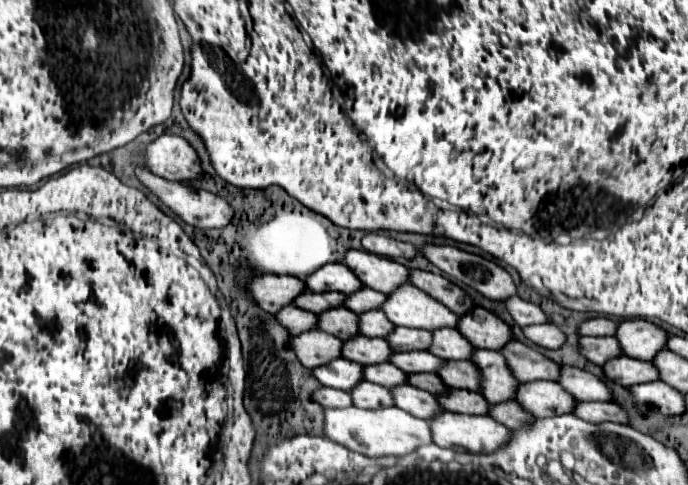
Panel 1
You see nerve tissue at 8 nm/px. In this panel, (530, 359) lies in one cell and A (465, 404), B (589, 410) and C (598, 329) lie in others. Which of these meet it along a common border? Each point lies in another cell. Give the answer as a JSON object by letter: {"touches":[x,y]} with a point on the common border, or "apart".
{"A":"apart","B":"apart","C":"apart"}

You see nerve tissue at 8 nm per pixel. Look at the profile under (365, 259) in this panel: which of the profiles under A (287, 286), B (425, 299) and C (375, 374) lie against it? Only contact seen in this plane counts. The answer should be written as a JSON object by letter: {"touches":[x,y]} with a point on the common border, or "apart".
{"A":"apart","B":{"touches":[397,288]},"C":"apart"}

